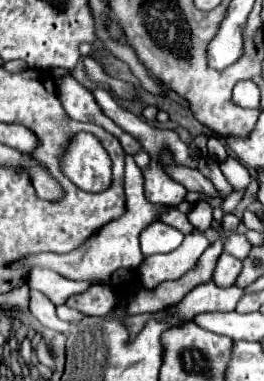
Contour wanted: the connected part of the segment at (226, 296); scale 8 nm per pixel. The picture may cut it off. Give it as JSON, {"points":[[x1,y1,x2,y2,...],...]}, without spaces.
{"points":[[213,281,197,285,179,305,175,305,169,313,185,321,197,313,213,313,213,311,233,311,237,301,241,299,243,289,239,287,217,287]]}

